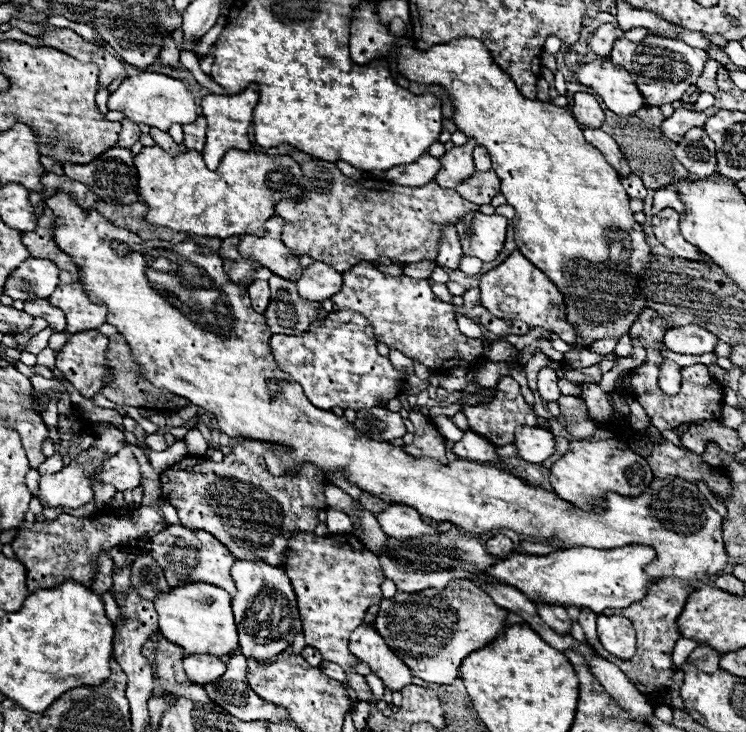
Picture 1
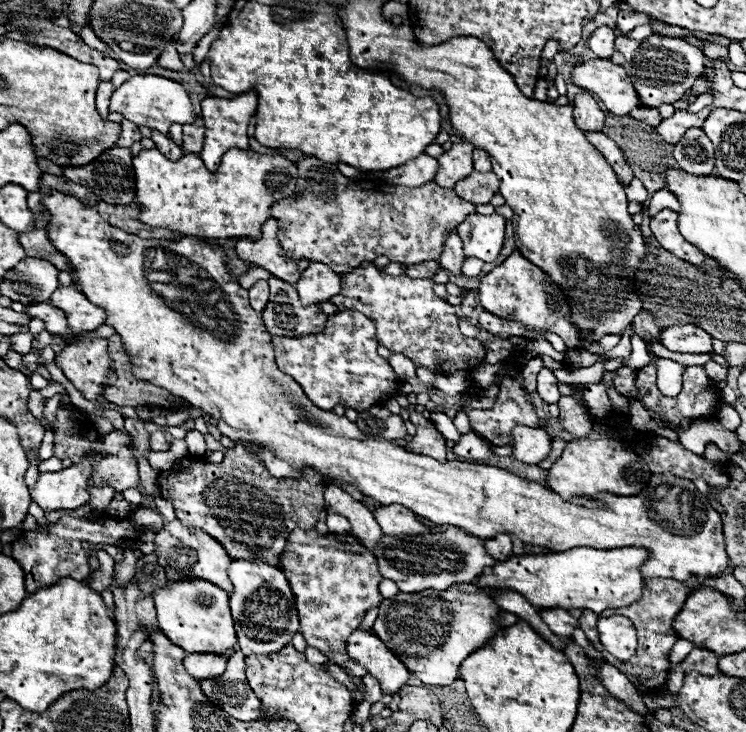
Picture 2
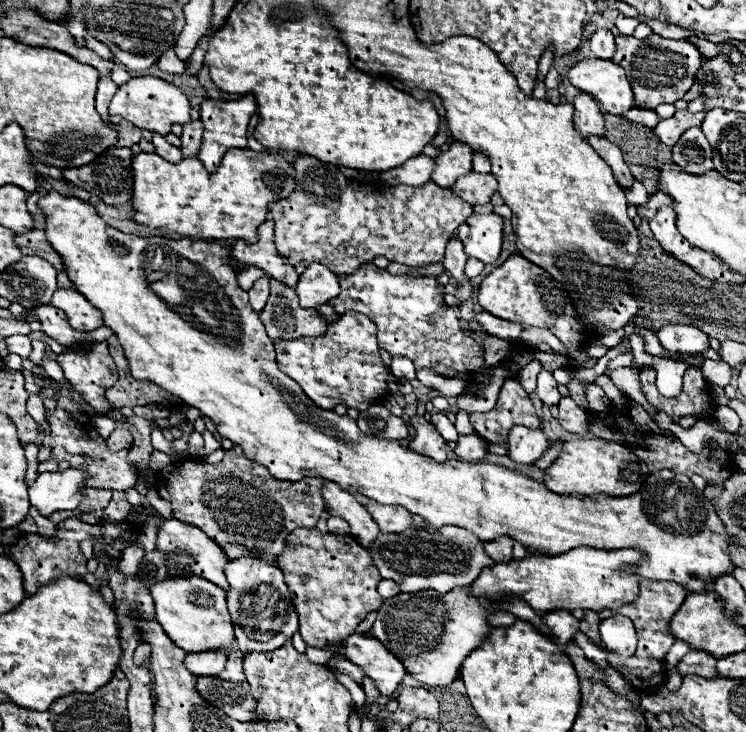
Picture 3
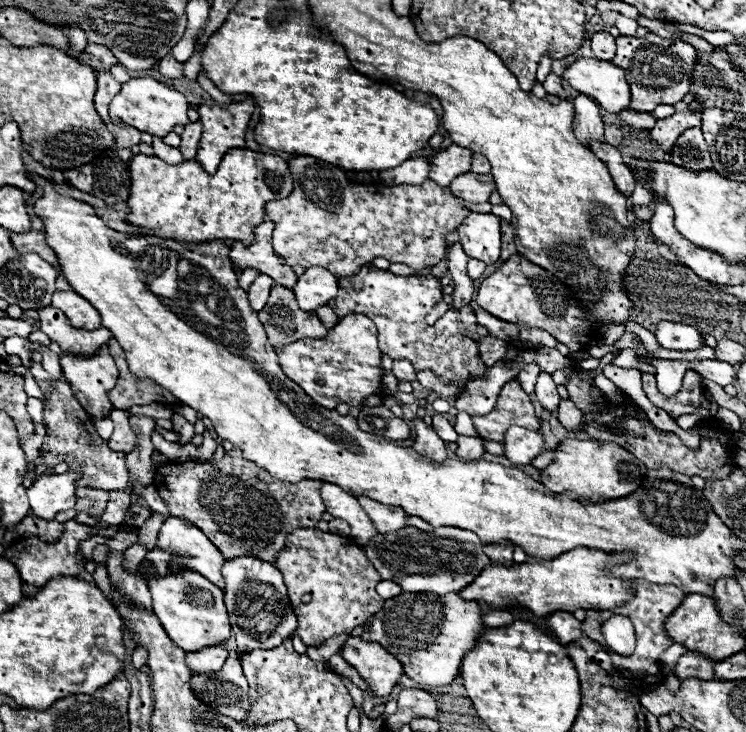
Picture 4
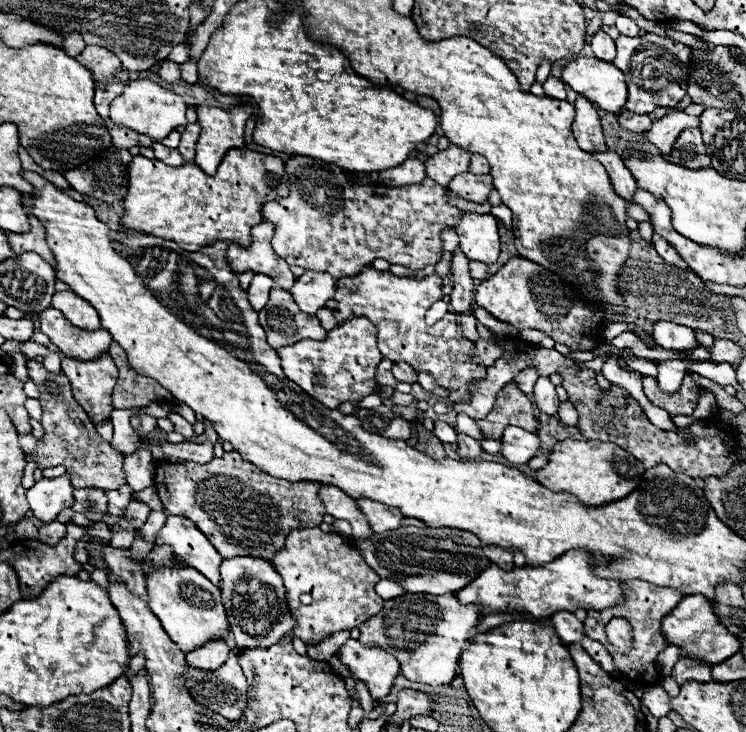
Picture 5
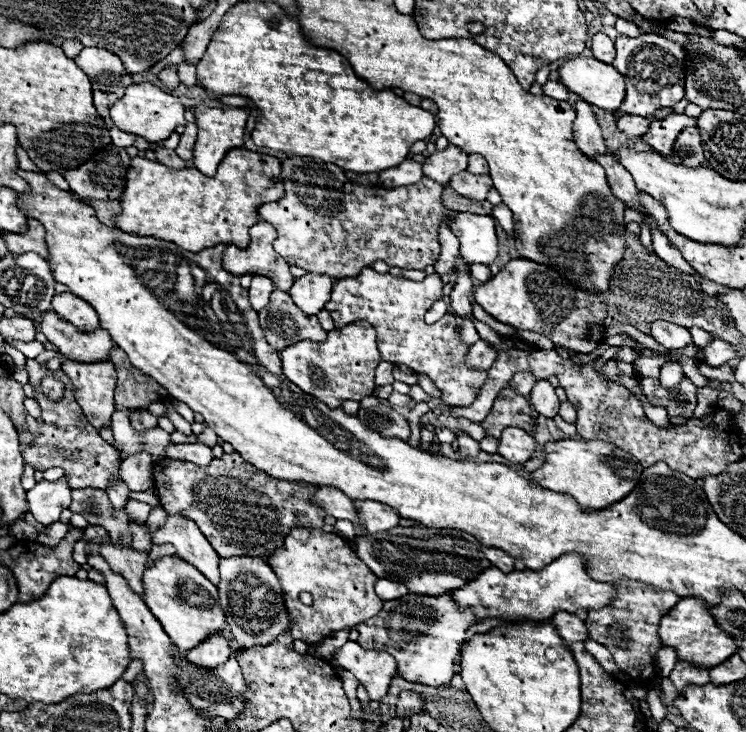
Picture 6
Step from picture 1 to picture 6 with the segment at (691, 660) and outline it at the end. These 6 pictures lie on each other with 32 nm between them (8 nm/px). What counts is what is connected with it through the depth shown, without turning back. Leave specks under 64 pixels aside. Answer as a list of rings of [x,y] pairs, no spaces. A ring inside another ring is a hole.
[[[678,662],[672,670],[672,674],[668,676],[668,680],[672,680],[676,692],[682,694],[684,686],[690,686],[690,684],[704,686],[706,682],[710,682],[710,676],[708,676],[708,670],[704,670],[704,668],[696,668],[688,662]]]

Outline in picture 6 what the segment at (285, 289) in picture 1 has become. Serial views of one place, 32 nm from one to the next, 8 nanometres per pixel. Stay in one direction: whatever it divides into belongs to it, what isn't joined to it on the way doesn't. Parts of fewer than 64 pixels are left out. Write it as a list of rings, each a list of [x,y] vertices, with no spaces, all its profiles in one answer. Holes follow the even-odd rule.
[[[280,290],[270,294],[268,306],[260,310],[258,316],[264,336],[274,350],[282,350],[302,340],[324,342],[328,336],[316,316],[302,314],[302,310],[294,306],[292,298]]]

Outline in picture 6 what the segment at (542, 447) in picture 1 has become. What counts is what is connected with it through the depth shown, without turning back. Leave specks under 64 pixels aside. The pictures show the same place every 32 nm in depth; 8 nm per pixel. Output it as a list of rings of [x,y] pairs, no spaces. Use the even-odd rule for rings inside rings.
[[[506,428],[498,440],[498,454],[512,464],[526,462],[536,450],[534,438],[522,428]]]

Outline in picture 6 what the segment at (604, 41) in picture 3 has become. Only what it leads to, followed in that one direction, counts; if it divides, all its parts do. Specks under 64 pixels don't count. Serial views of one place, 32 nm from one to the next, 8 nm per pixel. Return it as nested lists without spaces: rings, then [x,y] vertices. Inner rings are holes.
[[[602,32],[594,34],[590,48],[592,48],[594,58],[598,58],[600,62],[606,62],[606,64],[612,64],[614,62],[614,56],[616,56],[614,42],[606,34],[602,34]]]

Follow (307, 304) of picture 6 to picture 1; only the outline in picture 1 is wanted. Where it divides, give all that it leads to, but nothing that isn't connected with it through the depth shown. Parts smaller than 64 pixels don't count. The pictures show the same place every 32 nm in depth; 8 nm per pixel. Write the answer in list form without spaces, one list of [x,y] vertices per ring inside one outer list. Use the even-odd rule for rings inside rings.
[[[312,262],[302,272],[302,278],[296,282],[296,286],[306,302],[324,302],[340,290],[342,274],[324,262]]]

